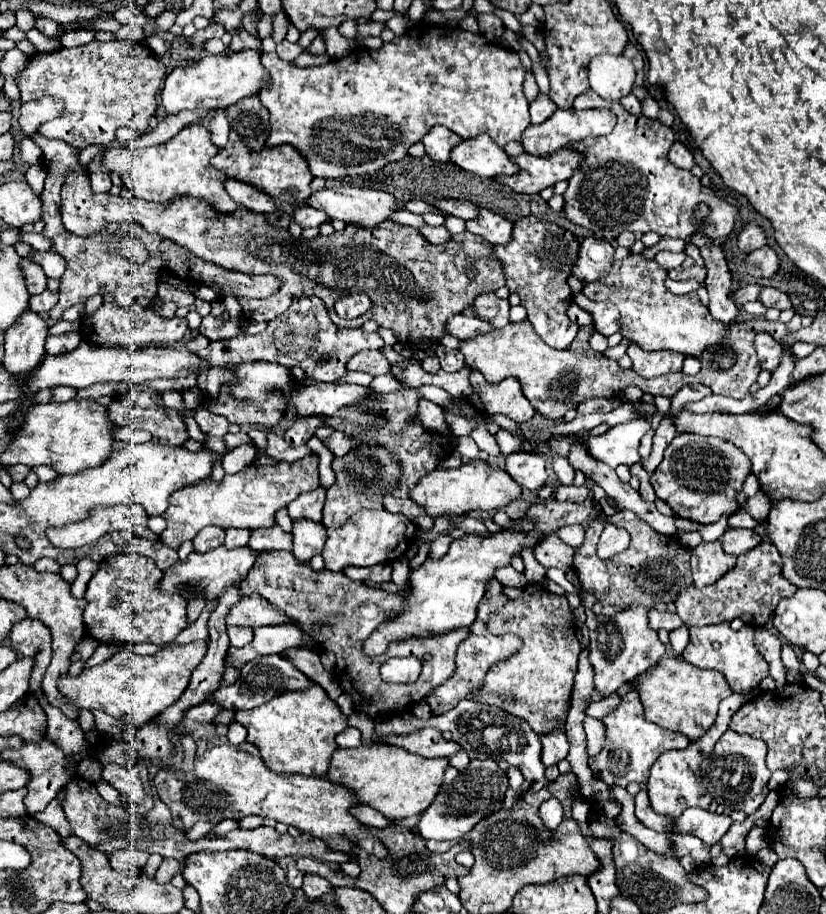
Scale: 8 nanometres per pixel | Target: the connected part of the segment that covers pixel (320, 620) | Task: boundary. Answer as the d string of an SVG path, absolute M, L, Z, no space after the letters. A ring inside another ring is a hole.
M268 552L268 562L256 562L256 566L250 568L250 574L240 586L242 596L260 594L270 604L284 610L290 618L294 618L304 632L310 632L312 638L326 650L336 654L334 674L338 682L342 684L344 694L348 694L356 706L358 712L364 712L370 718L396 714L418 700L422 700L430 690L446 682L450 674L454 672L454 650L458 648L458 642L466 638L468 628L454 630L442 638L414 638L406 642L394 642L388 646L384 656L378 658L366 658L362 652L362 642L366 634L372 634L372 630L378 628L378 624L390 620L396 612L402 612L404 598L400 594L388 594L380 588L366 586L362 582L354 582L342 572L328 572L320 570L314 572L310 564L296 562L292 552ZM374 608L376 614L366 614L364 610ZM322 626L322 628L312 628ZM394 656L416 656L422 660L422 674L414 684L388 684L380 678L380 666Z

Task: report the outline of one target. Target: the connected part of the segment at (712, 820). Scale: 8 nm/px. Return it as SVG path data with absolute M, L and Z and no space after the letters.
M690 808L678 818L674 832L694 834L706 846L712 846L726 834L730 824L732 824L732 820L726 814L712 814L702 808Z

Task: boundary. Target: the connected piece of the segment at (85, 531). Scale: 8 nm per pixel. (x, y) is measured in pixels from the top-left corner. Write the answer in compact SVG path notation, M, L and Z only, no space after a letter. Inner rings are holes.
M116 505L112 507L96 507L90 511L90 516L84 521L48 528L46 536L56 548L80 548L98 540L108 532L118 530L132 530L138 536L148 540L156 540L158 536L152 534L146 526L148 514L140 510L140 505Z

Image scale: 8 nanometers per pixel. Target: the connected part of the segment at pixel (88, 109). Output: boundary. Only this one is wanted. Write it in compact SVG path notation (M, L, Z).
M112 40L30 56L26 70L18 78L18 88L22 102L38 100L42 96L62 98L66 104L64 114L42 124L38 134L64 140L76 148L86 148L92 144L108 146L120 126L144 134L150 116L156 112L156 94L164 78L164 64L148 50L148 46L142 42Z

